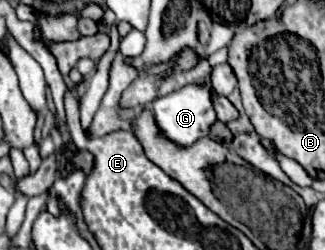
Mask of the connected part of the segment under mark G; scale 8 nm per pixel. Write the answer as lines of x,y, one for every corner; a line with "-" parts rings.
191,84
191,86
185,86
169,96
163,96
163,98
157,98
151,102
151,112
155,116
155,124
159,126
159,130
163,132
163,136
167,140
171,140
173,144
177,146
191,146
193,142
197,142
201,136
207,136
209,134
209,128
211,124
217,120
215,118
215,110
211,106
211,92
209,92
209,86
197,86
197,84

